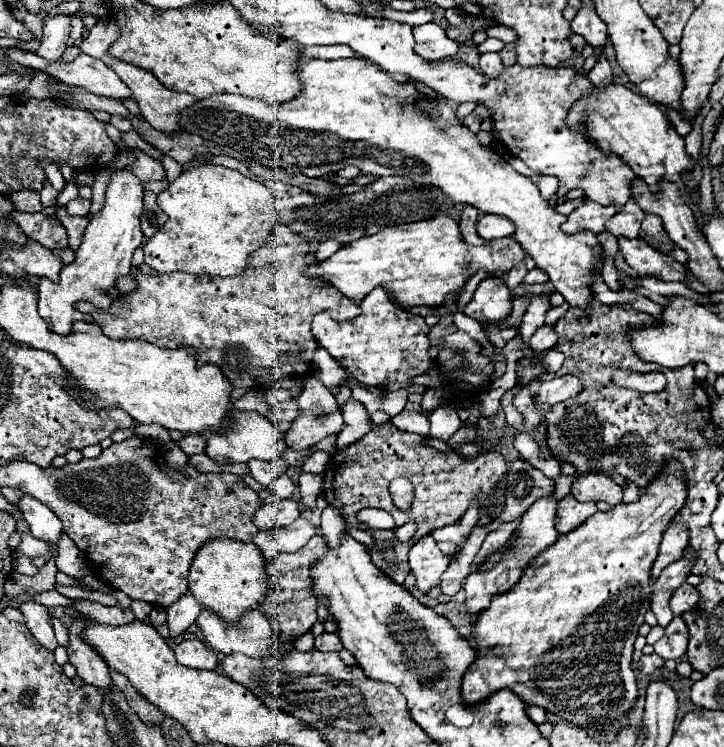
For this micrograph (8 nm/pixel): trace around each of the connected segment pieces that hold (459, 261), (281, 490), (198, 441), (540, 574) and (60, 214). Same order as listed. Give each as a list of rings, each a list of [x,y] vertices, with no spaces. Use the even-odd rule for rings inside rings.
[[[435,216],[399,228],[385,228],[355,244],[341,246],[331,258],[309,266],[307,276],[331,282],[339,292],[357,302],[375,286],[383,286],[393,290],[393,300],[399,306],[441,306],[447,296],[457,294],[479,270],[485,270],[489,276],[505,274],[523,256],[525,250],[511,236],[471,246],[463,240],[453,218]]]
[[[283,474],[271,484],[271,488],[268,488],[272,494],[277,495],[283,499],[290,498],[296,486],[292,479]]]
[[[195,434],[195,436],[183,436],[179,442],[179,448],[187,454],[187,456],[193,456],[193,454],[199,454],[199,452],[205,452],[205,438]]]
[[[671,464],[671,472],[667,472],[667,476],[661,476],[655,484],[649,484],[647,488],[643,488],[641,490],[641,498],[637,502],[633,502],[633,504],[617,504],[609,512],[595,512],[581,526],[577,526],[575,530],[559,536],[559,540],[555,544],[551,544],[539,556],[535,556],[529,562],[529,566],[525,568],[525,572],[519,578],[519,582],[509,592],[495,594],[491,598],[491,606],[487,610],[483,610],[471,622],[471,638],[475,642],[477,658],[467,668],[467,672],[463,676],[463,684],[461,684],[461,698],[463,698],[463,702],[467,706],[477,706],[487,696],[491,696],[493,692],[499,692],[499,690],[507,688],[507,690],[515,692],[527,706],[541,706],[549,714],[553,714],[555,718],[561,718],[565,722],[571,722],[575,726],[589,728],[589,730],[605,728],[605,726],[617,722],[619,718],[627,716],[631,712],[631,708],[635,706],[635,702],[639,700],[635,672],[631,668],[631,656],[633,656],[633,642],[635,642],[635,638],[639,634],[637,630],[645,622],[643,616],[649,610],[649,602],[651,602],[651,578],[649,578],[649,570],[651,570],[651,564],[657,558],[657,550],[659,550],[659,542],[661,542],[663,530],[669,526],[669,522],[679,512],[679,508],[683,508],[685,498],[687,498],[687,488],[685,488],[685,478],[683,478],[683,466],[681,464]]]
[[[59,208],[55,216],[57,216],[57,218],[61,220],[61,224],[67,228],[69,246],[71,246],[73,250],[77,250],[79,244],[81,244],[81,236],[83,236],[87,224],[89,224],[89,220],[87,220],[87,218],[71,218],[71,216],[67,216],[65,208]]]

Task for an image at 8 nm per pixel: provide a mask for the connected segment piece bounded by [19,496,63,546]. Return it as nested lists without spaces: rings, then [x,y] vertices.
[[[23,496],[19,506],[25,514],[31,536],[57,546],[59,538],[63,536],[63,524],[61,524],[59,516],[55,516],[45,504],[41,504],[39,500],[35,500],[31,496]]]

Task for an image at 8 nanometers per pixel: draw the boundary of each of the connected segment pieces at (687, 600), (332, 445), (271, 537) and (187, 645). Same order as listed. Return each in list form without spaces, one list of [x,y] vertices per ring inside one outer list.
[[[685,582],[683,586],[679,586],[679,588],[673,592],[669,604],[671,604],[673,614],[679,616],[683,610],[694,610],[697,608],[699,600],[700,595],[698,591],[695,590],[695,586],[689,586],[689,584]]]
[[[332,434],[327,438],[319,441],[317,444],[315,444],[315,446],[311,447],[308,455],[310,455],[311,453],[317,450],[321,450],[327,453],[332,452],[333,450],[336,449],[336,438],[337,438],[337,435]]]
[[[297,518],[291,526],[287,528],[277,528],[277,530],[259,530],[253,538],[253,542],[259,546],[259,550],[263,552],[265,560],[271,562],[277,554],[281,552],[297,552],[299,548],[303,548],[309,538],[315,534],[315,526],[305,520],[305,518]]]
[[[183,640],[181,644],[175,646],[175,656],[177,662],[189,668],[205,668],[205,670],[213,670],[217,666],[217,656],[215,652],[203,644],[201,640]]]

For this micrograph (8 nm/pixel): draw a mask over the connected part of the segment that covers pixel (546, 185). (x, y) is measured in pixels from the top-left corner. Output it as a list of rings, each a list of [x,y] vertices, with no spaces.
[[[539,174],[539,176],[533,176],[531,182],[537,184],[537,188],[539,188],[539,192],[541,192],[541,196],[545,200],[551,200],[555,196],[555,192],[559,190],[559,180],[555,176],[543,176],[543,174]]]

